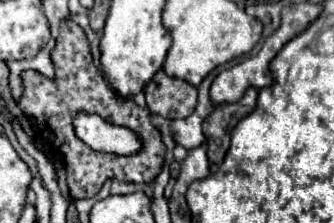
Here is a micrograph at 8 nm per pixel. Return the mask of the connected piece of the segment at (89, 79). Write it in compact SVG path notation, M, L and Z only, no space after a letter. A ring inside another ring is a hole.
M66 17L60 23L60 35L58 35L56 47L52 51L52 61L56 67L54 79L48 79L38 71L30 71L30 69L22 71L24 92L16 103L24 111L24 115L28 115L36 122L33 124L38 134L46 134L46 136L39 137L46 138L46 142L52 146L54 153L62 155L62 161L66 167L66 183L70 187L70 197L72 199L90 199L102 189L102 185L108 179L118 179L124 183L152 183L158 177L158 173L164 165L164 157L166 157L166 145L162 141L162 135L150 123L148 109L138 107L132 99L120 99L110 91L102 73L96 69L96 65L92 65L92 55L90 55L90 45L88 45L86 33L70 17ZM78 113L96 113L96 115L104 117L106 123L134 127L134 131L144 141L144 149L130 157L118 157L118 155L110 155L110 153L92 151L74 133L72 119Z

